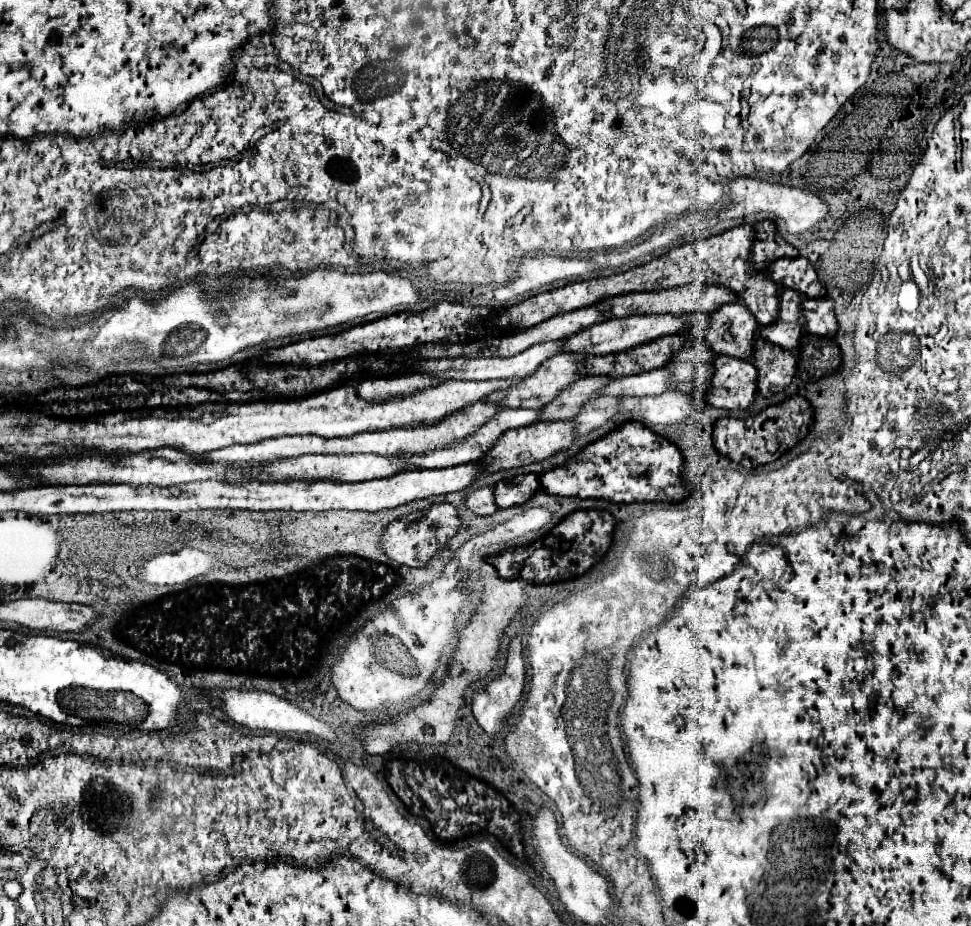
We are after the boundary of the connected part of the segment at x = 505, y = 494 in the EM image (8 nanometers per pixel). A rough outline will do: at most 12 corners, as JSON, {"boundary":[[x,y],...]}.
{"boundary":[[516,475],[494,485],[500,509],[524,505],[540,489],[540,477]]}

